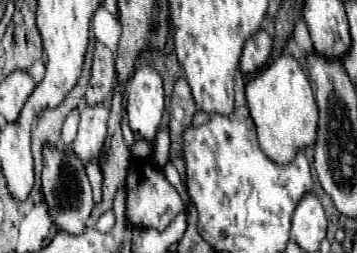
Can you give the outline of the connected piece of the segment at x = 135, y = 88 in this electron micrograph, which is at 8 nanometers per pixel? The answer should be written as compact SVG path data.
M143 65L139 67L131 79L127 81L125 87L125 95L127 95L127 119L131 121L131 131L135 135L135 139L153 139L157 135L159 123L165 113L165 94L163 88L163 79L159 75L159 71L151 65Z

